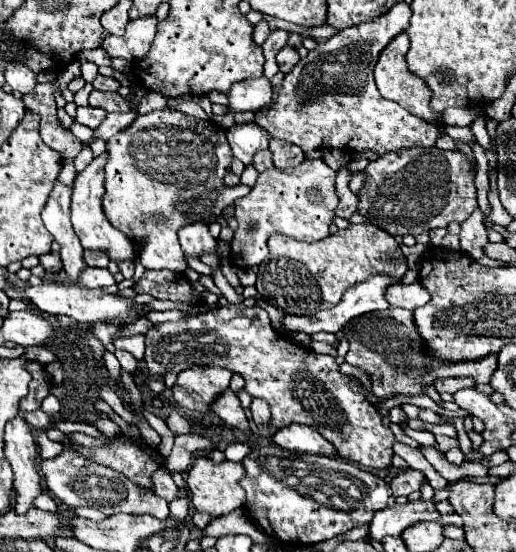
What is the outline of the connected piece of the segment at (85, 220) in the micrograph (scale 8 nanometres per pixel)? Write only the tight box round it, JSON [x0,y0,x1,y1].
[71,153,135,263]

